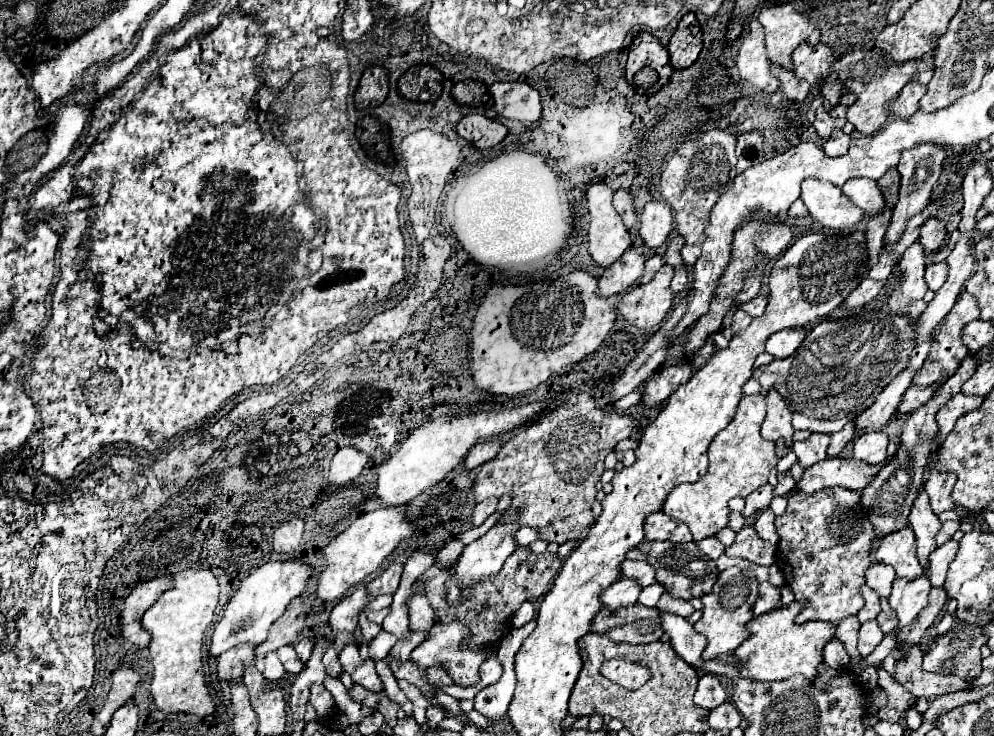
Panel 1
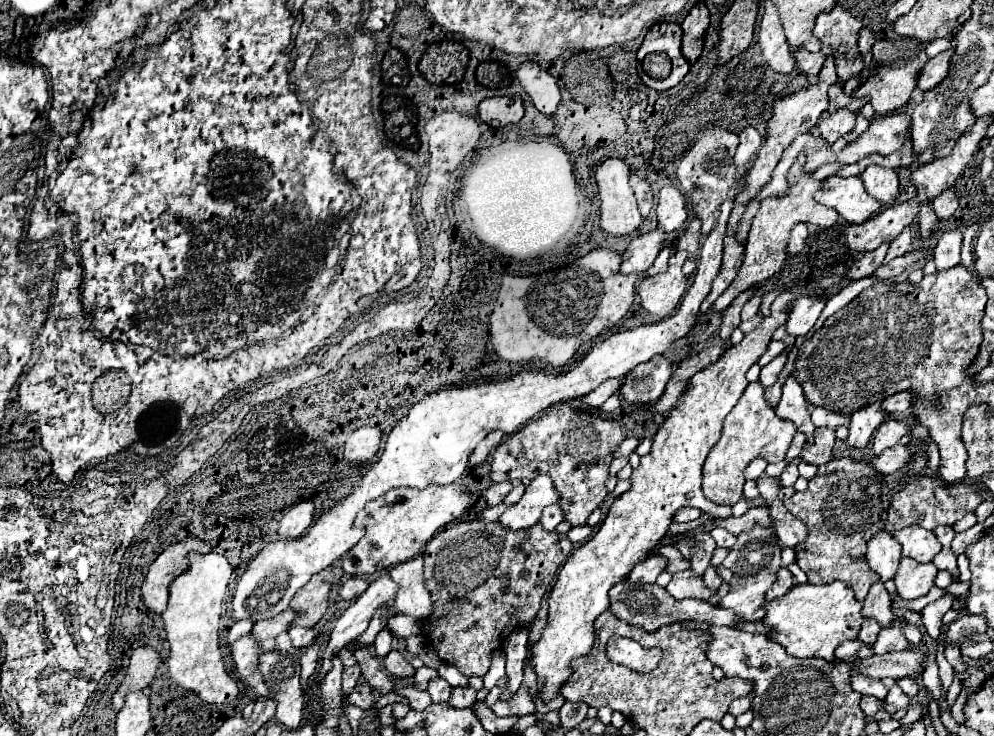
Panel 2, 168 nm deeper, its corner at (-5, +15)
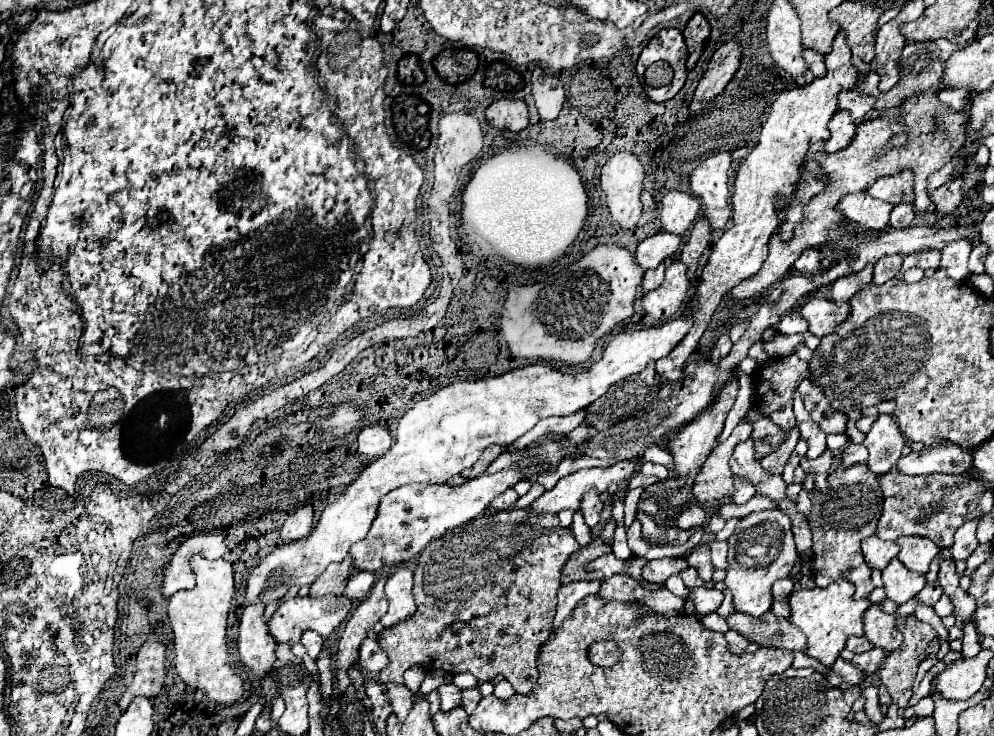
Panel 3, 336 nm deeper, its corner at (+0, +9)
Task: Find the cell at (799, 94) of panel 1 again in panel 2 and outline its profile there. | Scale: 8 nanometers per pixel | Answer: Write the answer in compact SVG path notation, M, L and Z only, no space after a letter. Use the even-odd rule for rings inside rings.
M796 49L794 51L794 57L796 57L796 67L802 69L806 75L818 75L820 69L822 69L822 63L824 63L824 53L810 53L806 49Z

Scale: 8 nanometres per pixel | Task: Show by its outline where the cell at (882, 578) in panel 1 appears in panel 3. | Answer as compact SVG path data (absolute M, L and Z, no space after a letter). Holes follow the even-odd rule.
M871 535L871 537L863 539L861 551L863 551L865 563L867 563L871 569L883 571L883 569L889 565L889 561L891 561L893 557L897 557L899 547L897 547L897 543L883 541L883 539L879 539L877 535Z

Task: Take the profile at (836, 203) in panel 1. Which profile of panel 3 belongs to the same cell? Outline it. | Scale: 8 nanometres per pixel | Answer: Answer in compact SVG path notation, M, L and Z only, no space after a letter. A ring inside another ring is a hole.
M859 191L853 195L845 195L837 207L849 223L855 223L861 229L881 231L889 223L889 213L893 209L891 203L873 199L867 191Z

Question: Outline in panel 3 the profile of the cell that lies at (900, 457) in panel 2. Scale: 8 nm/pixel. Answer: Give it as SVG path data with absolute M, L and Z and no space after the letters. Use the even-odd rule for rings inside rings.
M935 443L925 447L921 453L909 453L899 457L897 469L903 475L927 475L927 473L949 473L959 475L971 467L973 453L961 451L951 443Z

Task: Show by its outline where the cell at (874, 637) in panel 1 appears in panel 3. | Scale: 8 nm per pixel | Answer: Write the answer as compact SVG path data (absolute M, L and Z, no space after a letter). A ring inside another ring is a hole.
M863 635L863 637L849 637L847 639L847 649L853 651L853 653L865 653L869 651L873 645L869 643L869 639Z

